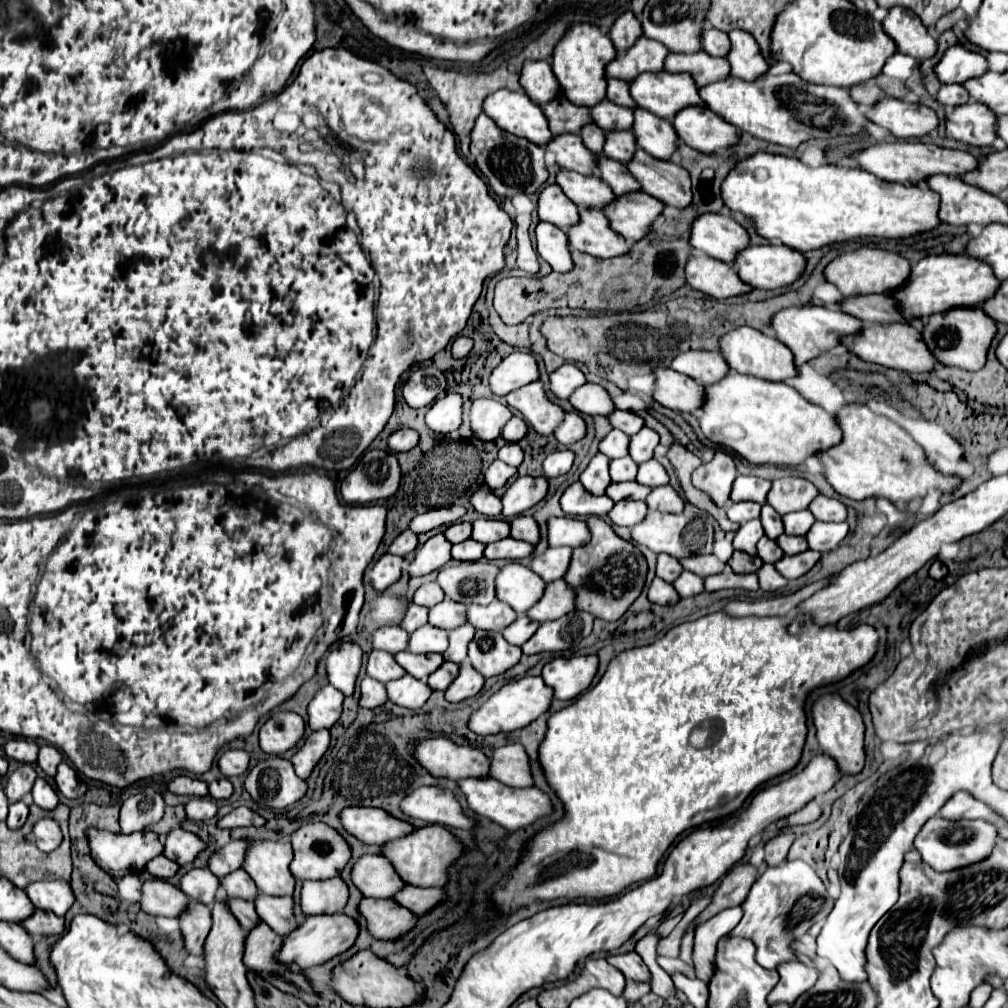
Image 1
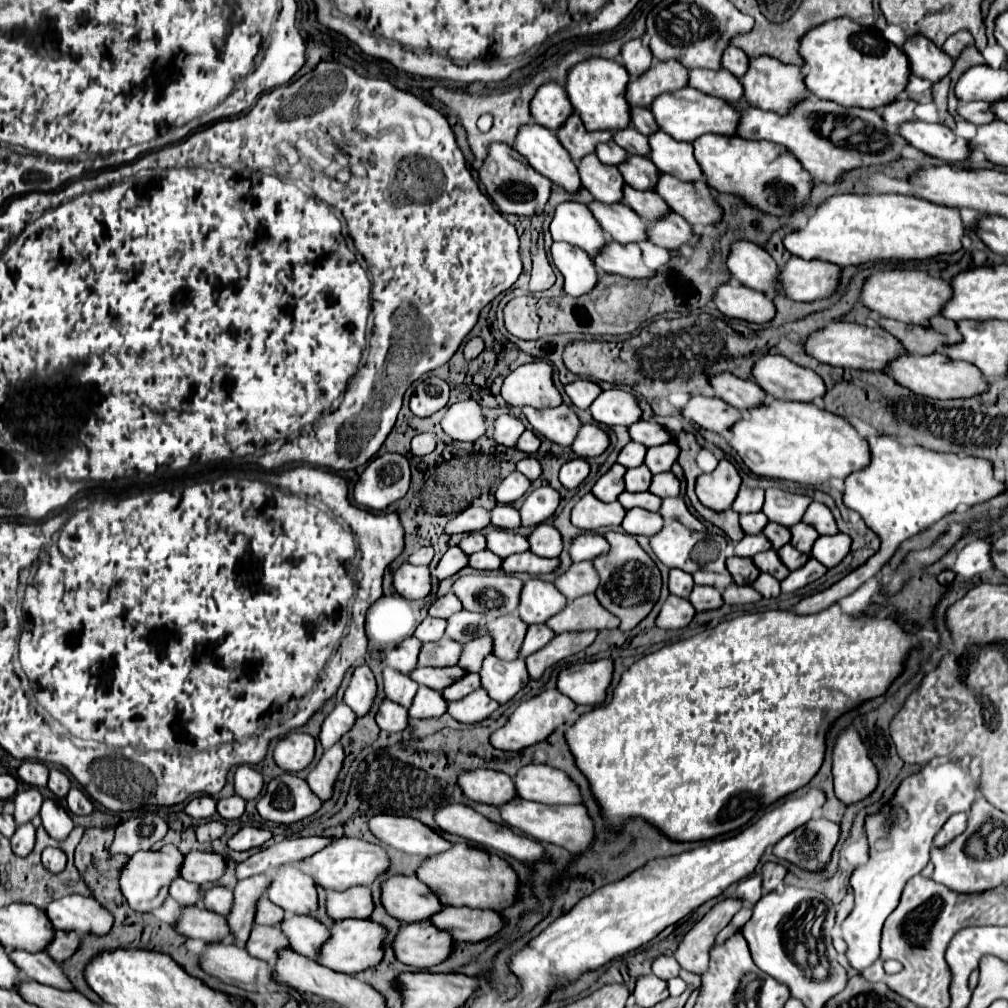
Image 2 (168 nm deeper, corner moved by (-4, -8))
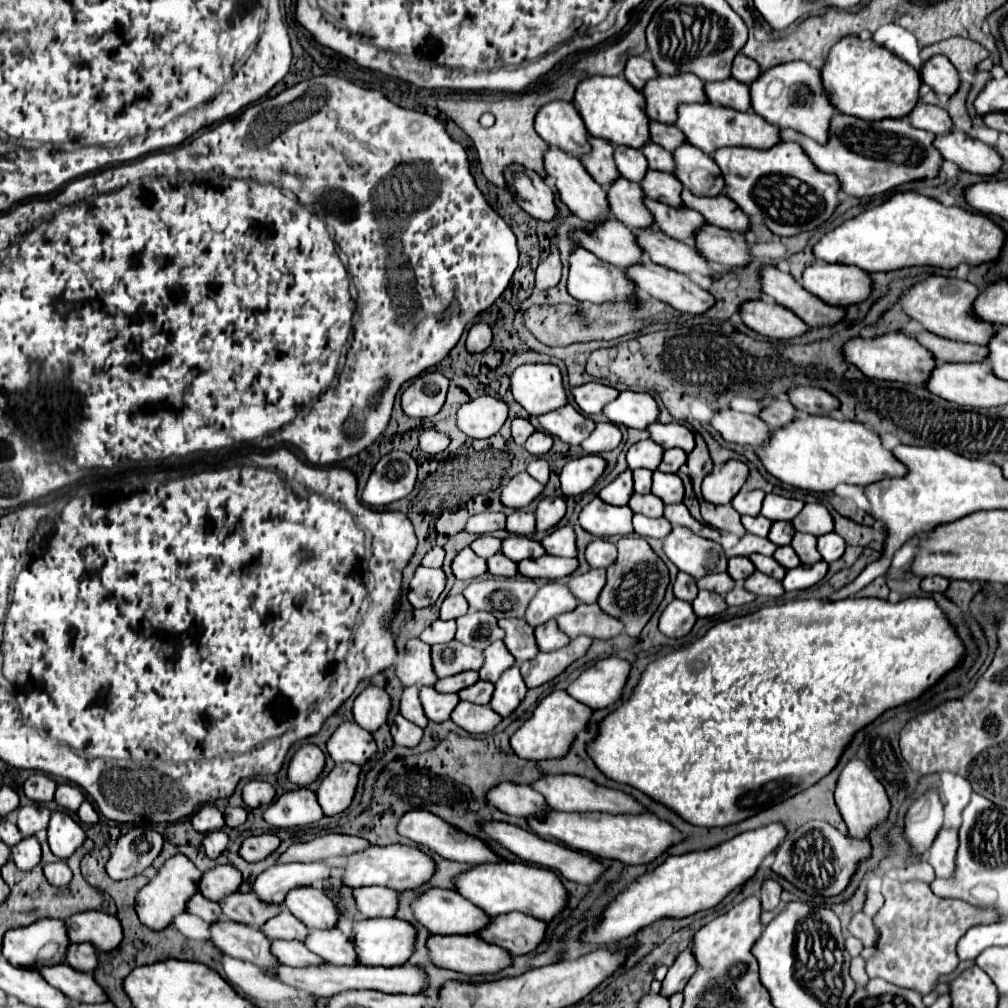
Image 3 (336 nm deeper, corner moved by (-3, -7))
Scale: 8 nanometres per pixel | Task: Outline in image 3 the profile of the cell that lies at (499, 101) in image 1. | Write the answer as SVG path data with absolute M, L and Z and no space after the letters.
M549 147L549 151L545 153L545 169L547 169L549 177L555 181L561 201L571 209L573 215L577 215L585 223L595 223L595 225L599 225L601 221L605 221L609 217L609 203L605 197L605 189L601 185L597 185L593 181L593 177L589 177L587 169L581 165L581 161L577 157L569 157L561 149Z

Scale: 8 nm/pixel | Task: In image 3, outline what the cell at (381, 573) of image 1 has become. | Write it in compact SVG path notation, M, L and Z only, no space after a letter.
M419 567L409 585L409 601L413 607L433 605L445 589L445 571Z

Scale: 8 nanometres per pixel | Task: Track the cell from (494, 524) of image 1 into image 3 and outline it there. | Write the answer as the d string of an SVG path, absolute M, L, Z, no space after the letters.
M511 535L507 539L503 539L503 547L501 547L501 553L505 557L509 557L511 561L523 561L523 559L537 559L537 557L543 557L547 555L545 553L545 547L535 541L535 539L529 539L525 535Z

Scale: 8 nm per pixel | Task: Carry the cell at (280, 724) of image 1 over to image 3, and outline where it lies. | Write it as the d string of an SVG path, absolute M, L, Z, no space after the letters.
M307 743L301 745L301 749L293 755L287 775L295 785L301 787L315 783L323 773L323 769L325 769L325 753L317 745Z

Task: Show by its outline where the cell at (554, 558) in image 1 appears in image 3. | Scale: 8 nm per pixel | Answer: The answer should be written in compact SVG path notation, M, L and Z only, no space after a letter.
M591 569L589 573L573 575L567 587L581 603L597 603L597 597L605 587L605 569Z

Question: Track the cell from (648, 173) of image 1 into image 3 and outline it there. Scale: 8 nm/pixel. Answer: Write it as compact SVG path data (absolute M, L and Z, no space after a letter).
M683 189L681 197L689 209L699 211L711 225L717 225L717 227L729 229L729 231L739 231L739 233L749 231L751 219L729 197L725 197L725 195L721 195L721 197L697 197L689 189Z

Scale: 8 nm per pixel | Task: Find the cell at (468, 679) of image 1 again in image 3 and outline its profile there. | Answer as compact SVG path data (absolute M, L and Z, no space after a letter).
M461 701L453 709L451 719L455 725L459 725L461 729L465 729L467 733L473 733L473 735L489 733L491 729L495 729L501 723L501 717L489 705L473 705L467 701Z

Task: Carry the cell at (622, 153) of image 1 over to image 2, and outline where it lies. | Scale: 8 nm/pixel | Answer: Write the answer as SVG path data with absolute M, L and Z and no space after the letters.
M628 154L626 162L622 162L622 166L618 166L618 170L624 176L624 182L634 186L636 190L654 190L654 186L656 186L658 168L646 156Z

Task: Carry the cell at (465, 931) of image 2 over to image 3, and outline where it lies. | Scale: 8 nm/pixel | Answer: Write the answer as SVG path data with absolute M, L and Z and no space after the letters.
M507 913L501 917L491 917L491 923L479 931L479 937L505 947L515 955L533 953L547 935L547 923L523 915L523 913Z

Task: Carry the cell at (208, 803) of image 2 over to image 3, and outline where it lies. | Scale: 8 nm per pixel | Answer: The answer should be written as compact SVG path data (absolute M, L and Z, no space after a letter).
M203 805L191 819L195 831L199 833L209 833L209 831L217 831L217 829L223 829L225 827L225 821L223 821L223 813L215 807L215 805Z

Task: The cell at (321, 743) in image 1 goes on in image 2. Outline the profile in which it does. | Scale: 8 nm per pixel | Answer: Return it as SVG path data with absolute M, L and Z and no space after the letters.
M336 742L330 750L324 750L320 762L314 766L314 770L308 774L306 782L310 786L310 790L320 798L320 800L328 800L332 794L332 786L334 780L342 768L342 760L344 760L344 750L342 746Z

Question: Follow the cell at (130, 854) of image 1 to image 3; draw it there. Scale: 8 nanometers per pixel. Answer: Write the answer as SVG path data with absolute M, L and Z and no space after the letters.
M175 855L165 861L165 865L157 871L157 875L151 879L149 885L145 885L137 895L137 915L141 923L153 931L163 931L173 923L173 919L181 913L185 913L185 905L193 893L197 893L197 881L201 879L201 871L185 857Z

